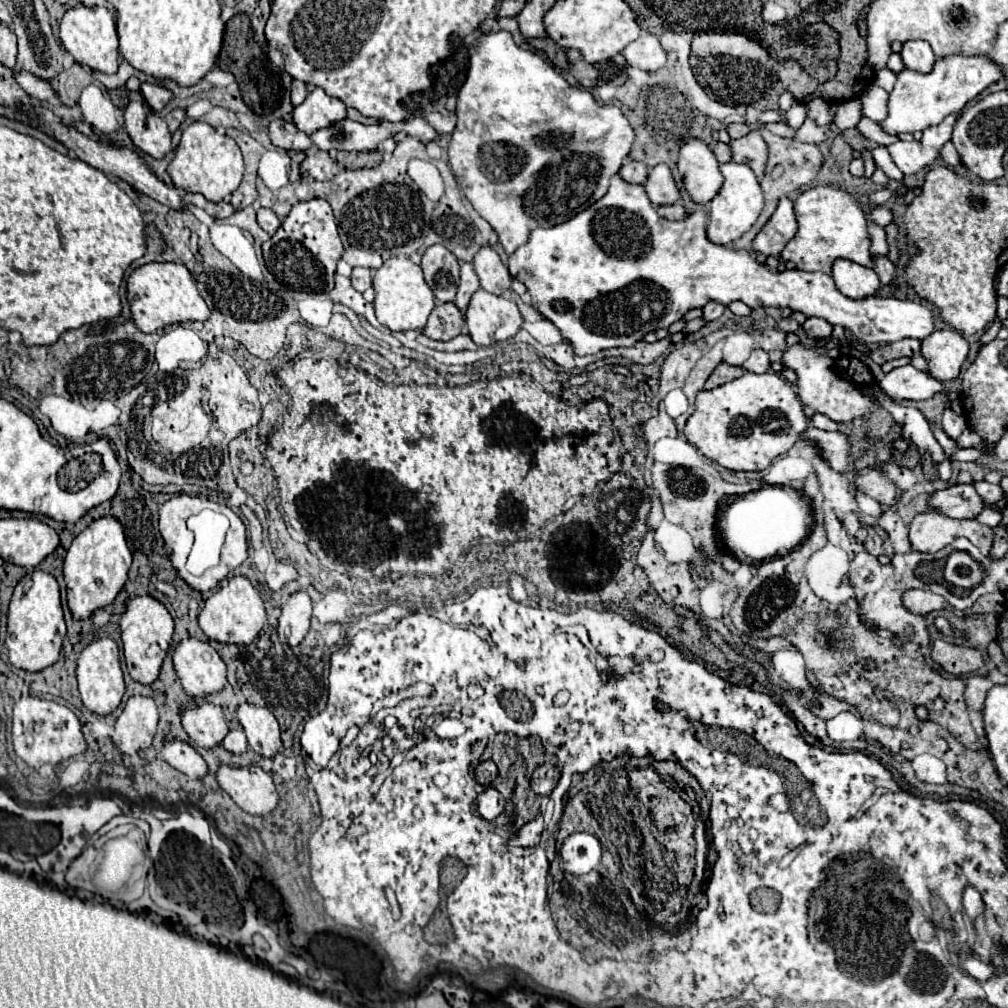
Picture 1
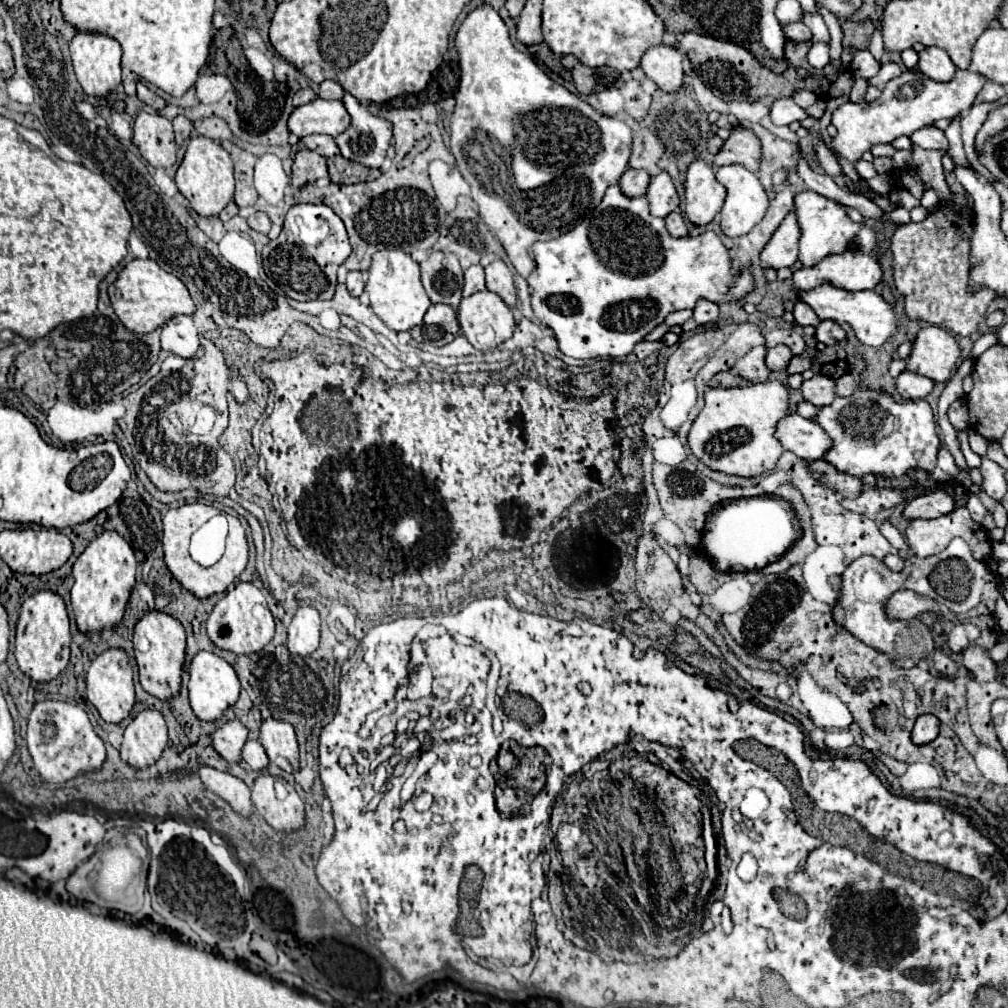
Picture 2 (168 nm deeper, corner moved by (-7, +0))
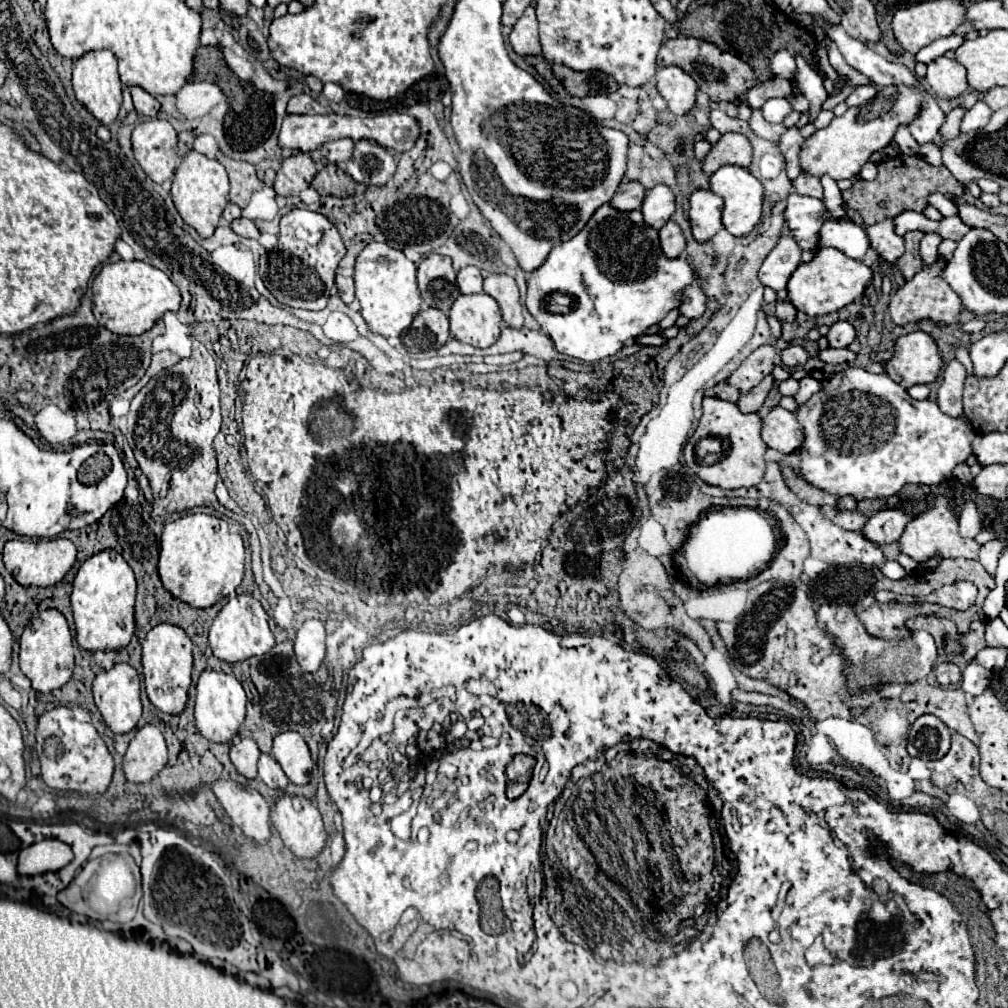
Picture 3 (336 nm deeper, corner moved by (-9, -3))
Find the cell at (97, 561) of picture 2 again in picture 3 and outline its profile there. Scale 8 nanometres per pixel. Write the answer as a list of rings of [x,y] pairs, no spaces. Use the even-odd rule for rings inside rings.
[[[103,550],[85,560],[79,572],[75,574],[71,592],[77,644],[89,652],[125,648],[135,632],[133,606],[135,606],[135,576],[119,552]]]

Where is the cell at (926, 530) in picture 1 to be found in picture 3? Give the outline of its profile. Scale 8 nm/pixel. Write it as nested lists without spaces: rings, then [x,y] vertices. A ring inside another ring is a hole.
[[[943,494],[933,496],[933,506],[927,512],[915,516],[905,526],[905,532],[899,538],[899,548],[901,548],[903,554],[907,554],[909,558],[913,558],[919,564],[927,562],[935,554],[939,554],[941,558],[959,558],[959,556],[963,556],[963,558],[977,560],[979,558],[979,544],[975,540],[961,538],[957,528],[959,528],[959,522],[957,522],[957,518],[953,516],[953,512],[949,508],[949,498],[943,496]]]

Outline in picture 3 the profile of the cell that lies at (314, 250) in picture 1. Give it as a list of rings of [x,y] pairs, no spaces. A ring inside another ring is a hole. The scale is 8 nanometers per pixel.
[[[293,208],[281,218],[277,252],[267,254],[267,264],[261,264],[259,276],[279,304],[291,308],[323,310],[329,300],[329,290],[335,284],[335,268],[343,256],[345,246],[339,230],[323,214]]]

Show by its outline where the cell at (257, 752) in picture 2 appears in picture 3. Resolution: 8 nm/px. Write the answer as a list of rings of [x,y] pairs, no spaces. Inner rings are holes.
[[[261,754],[259,758],[259,778],[273,790],[285,790],[289,784],[289,778],[285,776],[285,772],[281,770],[281,766],[269,756],[269,754]]]

